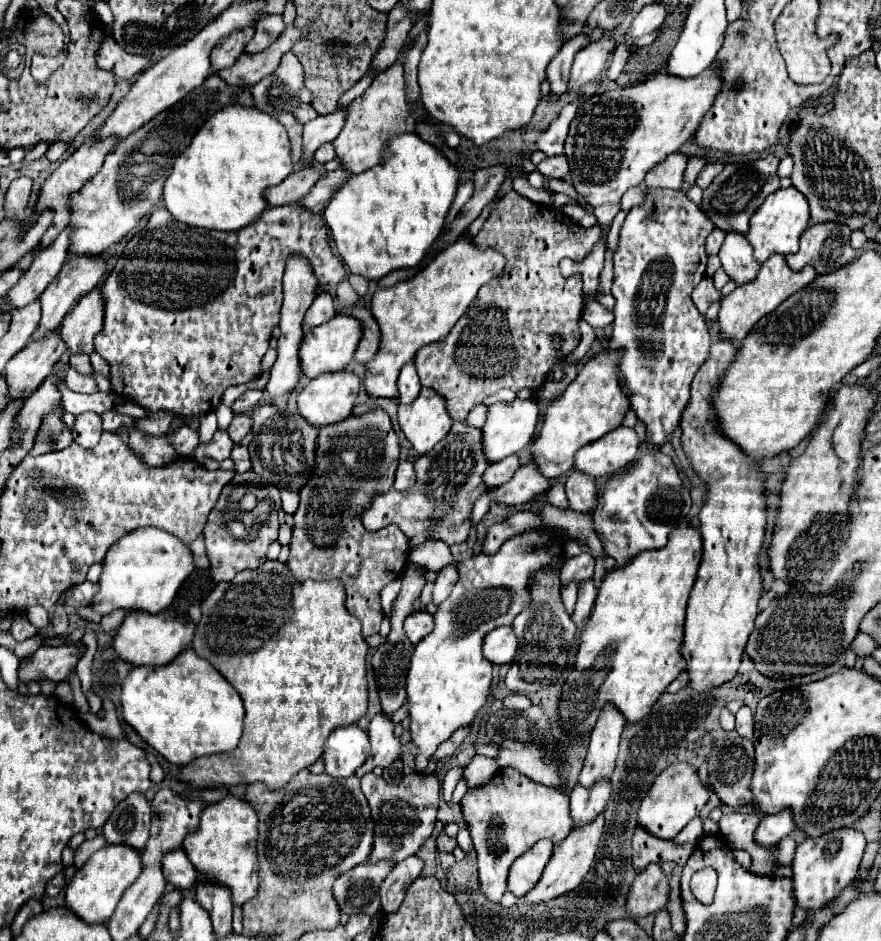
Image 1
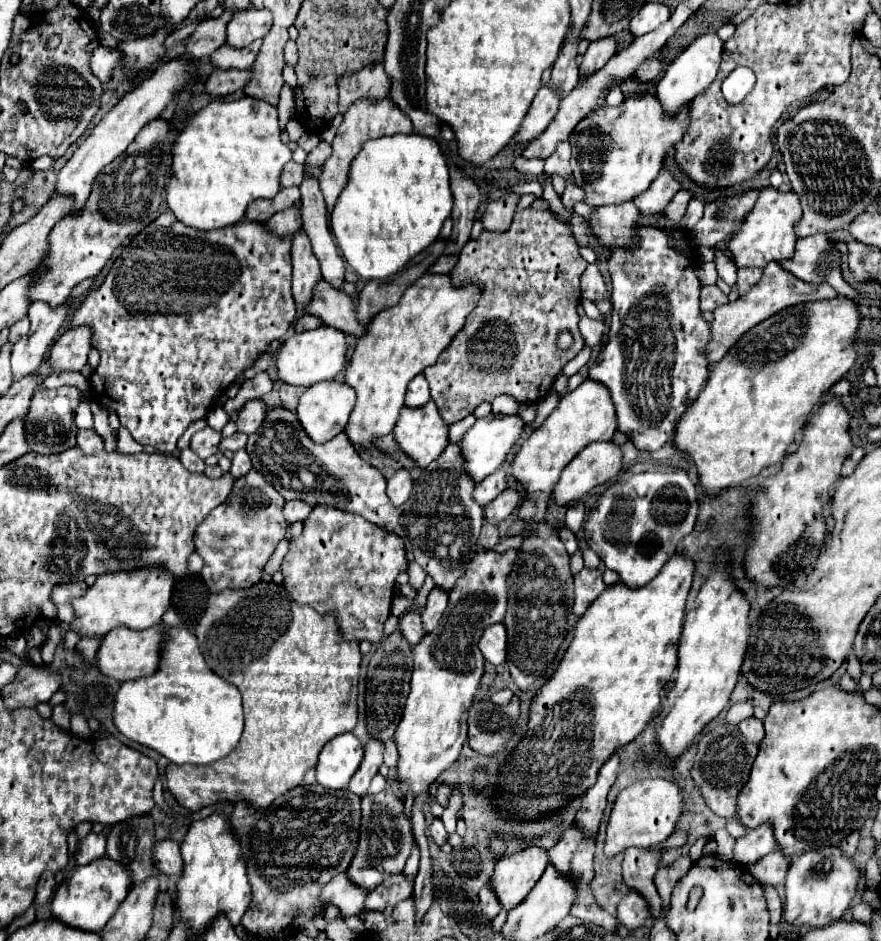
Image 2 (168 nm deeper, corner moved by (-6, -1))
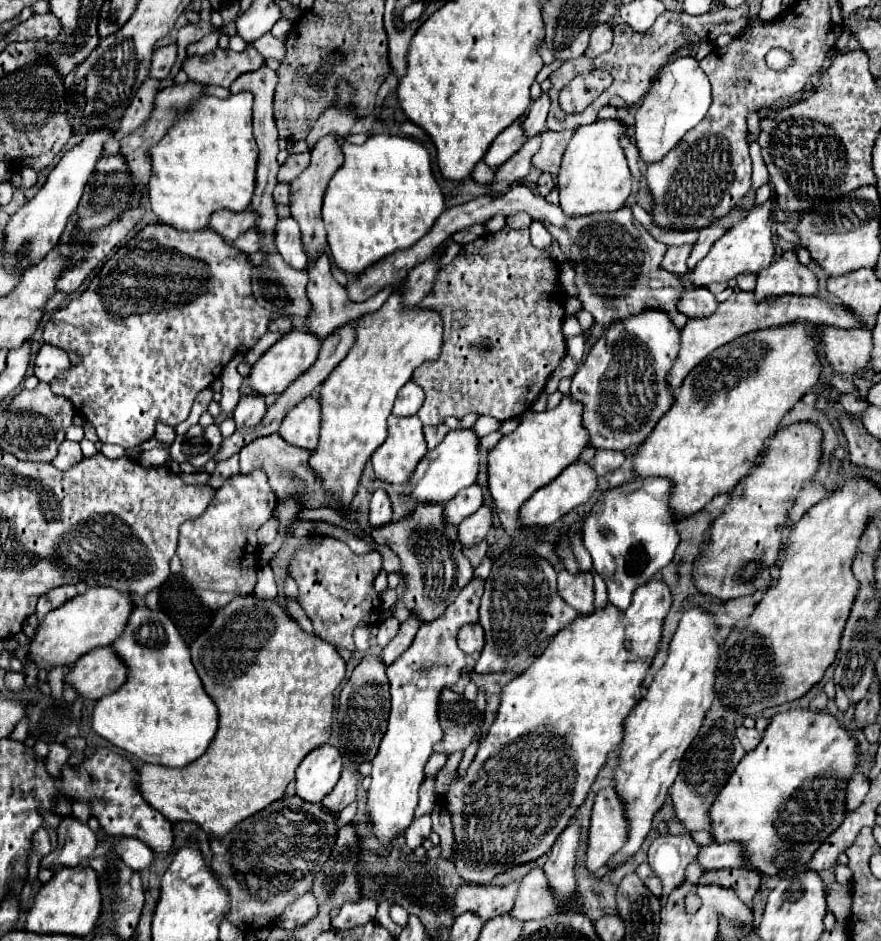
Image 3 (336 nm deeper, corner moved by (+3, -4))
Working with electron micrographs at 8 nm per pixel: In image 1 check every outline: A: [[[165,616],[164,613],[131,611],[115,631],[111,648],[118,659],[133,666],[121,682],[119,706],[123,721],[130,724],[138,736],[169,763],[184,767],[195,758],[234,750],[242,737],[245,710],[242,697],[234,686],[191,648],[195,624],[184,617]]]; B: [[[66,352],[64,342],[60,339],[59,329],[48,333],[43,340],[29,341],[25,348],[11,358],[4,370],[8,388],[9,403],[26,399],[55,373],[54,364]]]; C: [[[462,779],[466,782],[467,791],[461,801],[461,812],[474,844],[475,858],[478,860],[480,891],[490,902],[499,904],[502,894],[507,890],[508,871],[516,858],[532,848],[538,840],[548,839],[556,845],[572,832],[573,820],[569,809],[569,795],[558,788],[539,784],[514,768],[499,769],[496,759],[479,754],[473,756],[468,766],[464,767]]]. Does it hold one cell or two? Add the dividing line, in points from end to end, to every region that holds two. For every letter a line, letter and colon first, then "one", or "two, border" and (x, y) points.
A: two, border (190, 646), (187, 645), (163, 665), (133, 667)
B: one
C: two, border (499, 769), (483, 785), (467, 790)

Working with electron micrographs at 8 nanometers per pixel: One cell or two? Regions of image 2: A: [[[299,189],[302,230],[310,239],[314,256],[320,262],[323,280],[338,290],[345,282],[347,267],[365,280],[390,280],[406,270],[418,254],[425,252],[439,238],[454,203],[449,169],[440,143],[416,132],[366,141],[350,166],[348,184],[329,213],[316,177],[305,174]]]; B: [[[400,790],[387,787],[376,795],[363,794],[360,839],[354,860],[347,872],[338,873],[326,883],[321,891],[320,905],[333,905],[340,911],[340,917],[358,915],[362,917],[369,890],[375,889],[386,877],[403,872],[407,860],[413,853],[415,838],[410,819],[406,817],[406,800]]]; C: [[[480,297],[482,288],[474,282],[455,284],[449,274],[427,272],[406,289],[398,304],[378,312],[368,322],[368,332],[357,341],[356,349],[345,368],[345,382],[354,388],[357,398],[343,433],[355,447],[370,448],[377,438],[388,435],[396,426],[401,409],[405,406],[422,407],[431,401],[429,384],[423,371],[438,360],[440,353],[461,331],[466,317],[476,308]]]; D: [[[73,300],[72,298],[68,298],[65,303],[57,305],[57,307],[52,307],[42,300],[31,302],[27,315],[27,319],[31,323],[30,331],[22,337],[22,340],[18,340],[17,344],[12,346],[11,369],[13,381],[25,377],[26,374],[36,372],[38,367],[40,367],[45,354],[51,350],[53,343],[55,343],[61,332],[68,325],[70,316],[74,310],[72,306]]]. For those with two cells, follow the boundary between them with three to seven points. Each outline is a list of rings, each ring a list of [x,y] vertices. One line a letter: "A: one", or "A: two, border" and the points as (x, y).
A: two, border (328, 213), (328, 227), (346, 267)
B: two, border (347, 872), (352, 880), (369, 889)
C: two, border (422, 373), (419, 372), (407, 384), (404, 395), (405, 405)
D: one

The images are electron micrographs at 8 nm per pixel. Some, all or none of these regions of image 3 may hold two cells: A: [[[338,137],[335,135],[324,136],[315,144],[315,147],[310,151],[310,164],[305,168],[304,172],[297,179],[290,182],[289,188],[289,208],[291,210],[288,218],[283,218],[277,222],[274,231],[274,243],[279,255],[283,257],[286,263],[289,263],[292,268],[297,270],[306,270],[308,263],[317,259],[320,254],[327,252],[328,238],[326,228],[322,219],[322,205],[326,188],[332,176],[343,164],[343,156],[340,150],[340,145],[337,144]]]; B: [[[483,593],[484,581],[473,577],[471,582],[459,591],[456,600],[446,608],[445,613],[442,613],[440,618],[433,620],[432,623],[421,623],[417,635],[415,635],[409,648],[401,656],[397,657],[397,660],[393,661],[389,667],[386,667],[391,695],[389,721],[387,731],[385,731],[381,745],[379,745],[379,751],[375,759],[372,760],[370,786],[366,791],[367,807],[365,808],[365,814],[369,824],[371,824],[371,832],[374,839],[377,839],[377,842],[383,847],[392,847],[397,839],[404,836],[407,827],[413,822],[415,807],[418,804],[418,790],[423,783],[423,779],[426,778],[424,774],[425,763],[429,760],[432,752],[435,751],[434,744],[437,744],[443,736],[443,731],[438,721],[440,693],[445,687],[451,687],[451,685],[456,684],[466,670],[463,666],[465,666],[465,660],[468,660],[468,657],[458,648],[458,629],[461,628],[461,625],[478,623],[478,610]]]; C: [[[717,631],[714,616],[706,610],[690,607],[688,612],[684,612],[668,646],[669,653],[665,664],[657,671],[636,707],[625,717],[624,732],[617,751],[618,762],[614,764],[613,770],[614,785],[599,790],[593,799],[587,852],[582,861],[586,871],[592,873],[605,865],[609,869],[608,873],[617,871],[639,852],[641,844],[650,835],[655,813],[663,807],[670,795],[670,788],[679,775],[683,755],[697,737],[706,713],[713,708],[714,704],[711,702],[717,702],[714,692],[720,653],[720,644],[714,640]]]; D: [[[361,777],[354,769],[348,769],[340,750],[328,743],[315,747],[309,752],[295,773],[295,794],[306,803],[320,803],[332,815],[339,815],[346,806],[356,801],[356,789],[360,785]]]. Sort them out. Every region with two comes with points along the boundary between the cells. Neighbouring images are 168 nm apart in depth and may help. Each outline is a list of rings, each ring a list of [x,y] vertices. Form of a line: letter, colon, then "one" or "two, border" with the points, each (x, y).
A: two, border (290, 216), (298, 223), (304, 254), (309, 261)
B: one
C: two, border (613, 787), (624, 812), (627, 833), (624, 843), (606, 862), (606, 865)
D: two, border (345, 764), (332, 790), (320, 803)

